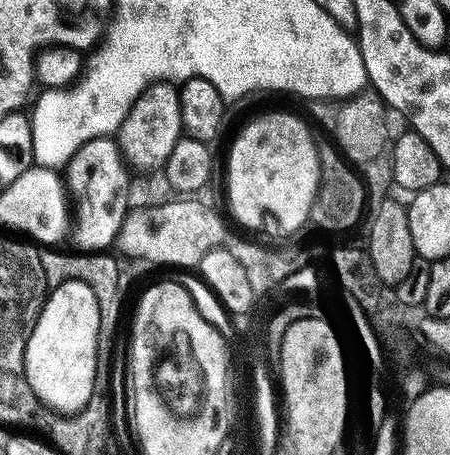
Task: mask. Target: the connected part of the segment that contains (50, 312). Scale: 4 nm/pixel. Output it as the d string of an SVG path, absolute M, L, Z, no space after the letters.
M68 281L52 289L43 303L35 327L27 335L27 379L39 401L62 416L72 416L87 406L94 386L98 360L99 312L89 284Z

